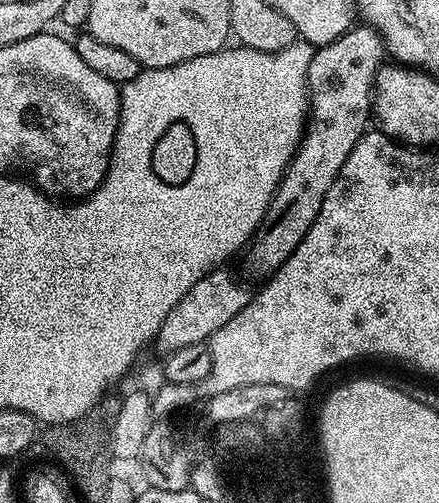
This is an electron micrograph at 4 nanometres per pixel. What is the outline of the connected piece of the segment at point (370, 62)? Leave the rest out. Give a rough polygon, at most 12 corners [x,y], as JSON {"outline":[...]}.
{"outline":[[366,23],[315,49],[303,137],[247,269],[297,251],[368,132],[383,40]]}

